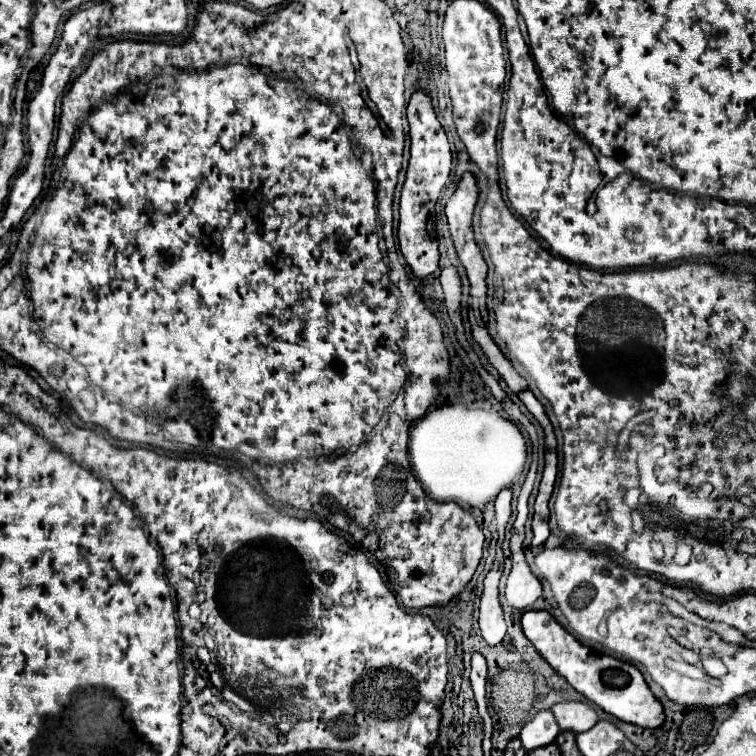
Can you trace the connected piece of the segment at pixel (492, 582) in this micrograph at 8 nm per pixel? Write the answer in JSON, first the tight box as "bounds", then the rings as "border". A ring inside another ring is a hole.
{"bounds":[480,560,506,644],"border":[[[494,560],[492,570],[484,578],[484,592],[480,602],[480,630],[488,644],[500,644],[506,634],[506,622],[498,600],[498,582],[502,576],[502,560]]]}

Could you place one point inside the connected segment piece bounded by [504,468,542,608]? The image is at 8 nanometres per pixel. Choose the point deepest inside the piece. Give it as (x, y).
(523, 588)

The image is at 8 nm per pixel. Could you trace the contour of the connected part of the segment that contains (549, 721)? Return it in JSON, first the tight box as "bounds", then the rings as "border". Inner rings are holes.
{"bounds":[520,710,560,750],"border":[[[540,710],[520,732],[522,746],[526,750],[534,750],[540,746],[548,746],[556,740],[560,734],[560,728],[556,724],[556,718],[552,716],[550,710]]]}

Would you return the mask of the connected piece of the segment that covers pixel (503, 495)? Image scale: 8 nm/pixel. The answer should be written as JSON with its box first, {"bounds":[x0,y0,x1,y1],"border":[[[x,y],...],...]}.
{"bounds":[494,490,512,530],"border":[[[504,490],[500,492],[500,496],[496,498],[494,506],[496,506],[496,522],[498,522],[498,530],[506,530],[506,524],[510,520],[512,508],[510,508],[510,500],[512,500],[512,492]]]}

